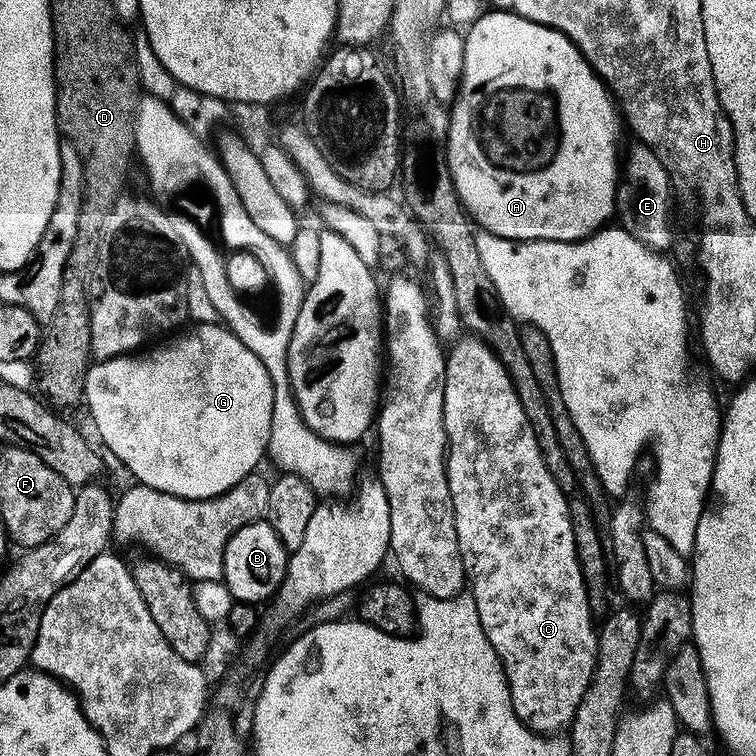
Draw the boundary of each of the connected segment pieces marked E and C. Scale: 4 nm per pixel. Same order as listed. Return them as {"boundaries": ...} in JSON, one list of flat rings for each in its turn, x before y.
{"boundaries":[[[633,139,631,141,632,145,628,148,628,164,626,160,626,167,623,169,622,172,622,180,623,183,628,183,628,188,624,188,624,186,617,187,616,189,616,210,615,215,618,217,620,216,619,223,629,232,630,234,634,234,634,238,638,238,645,244,647,248,652,248,656,252,664,254,667,253,669,250,668,247,672,244,672,192,674,193,674,181,671,176,668,175,668,171,664,166,662,166,662,162,658,158,658,154,654,154,654,150,650,150,650,146,646,146,641,142,641,140]],[[464,334,447,349,444,361,444,397,442,398,442,418,446,426,448,439,448,465,446,478,450,486,450,502,454,510,454,522,458,534,458,550,464,563,464,575,467,587,474,598,474,606,478,606,478,618,482,622,482,630,490,642,492,649,498,654,500,664,508,679,508,689,512,699,514,714,528,728,541,734,556,734,559,728,567,729,571,725,574,714,590,686,590,678,596,665,596,645,598,628,592,625,594,613,588,602,588,587,584,585,584,575,578,562,578,554,574,546,574,530,572,529,572,509,565,489,546,470,542,454,538,450,538,442,534,438,534,430,530,430,530,422,526,422,526,413,522,411,522,402,518,402,518,394,514,394,514,384,510,382,510,374,496,355,476,336]]]}

